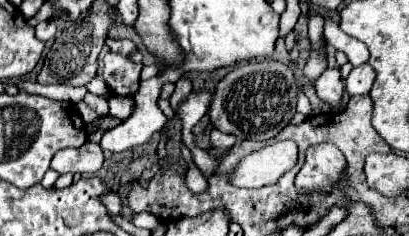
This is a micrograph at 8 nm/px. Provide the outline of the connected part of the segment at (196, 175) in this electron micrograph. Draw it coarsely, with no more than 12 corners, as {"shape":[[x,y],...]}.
{"shape":[[181,146],[183,160],[189,166],[187,186],[195,194],[207,190],[207,180],[191,160],[191,152]]}

